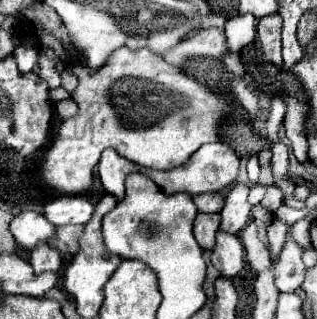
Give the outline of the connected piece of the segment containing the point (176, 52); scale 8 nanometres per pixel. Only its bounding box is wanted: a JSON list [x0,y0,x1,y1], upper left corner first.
[163,28,229,66]

